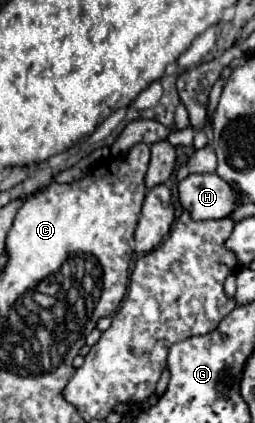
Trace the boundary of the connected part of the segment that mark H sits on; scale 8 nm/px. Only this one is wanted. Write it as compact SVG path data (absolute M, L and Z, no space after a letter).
M191 174L179 184L179 200L195 220L219 220L239 206L235 190L217 174Z

